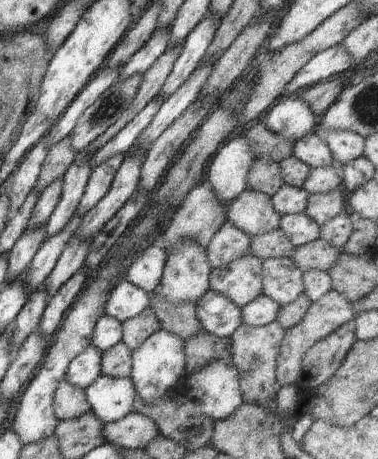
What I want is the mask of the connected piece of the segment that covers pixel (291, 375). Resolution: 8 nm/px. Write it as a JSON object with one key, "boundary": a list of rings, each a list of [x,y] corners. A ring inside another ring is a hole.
{"boundary":[[[334,289],[324,294],[320,300],[311,302],[306,316],[292,328],[285,329],[282,344],[276,357],[275,377],[278,387],[303,383],[301,362],[308,349],[319,340],[326,338],[331,332],[336,332],[342,324],[354,320],[355,316],[356,312],[352,308],[352,303]]]}

